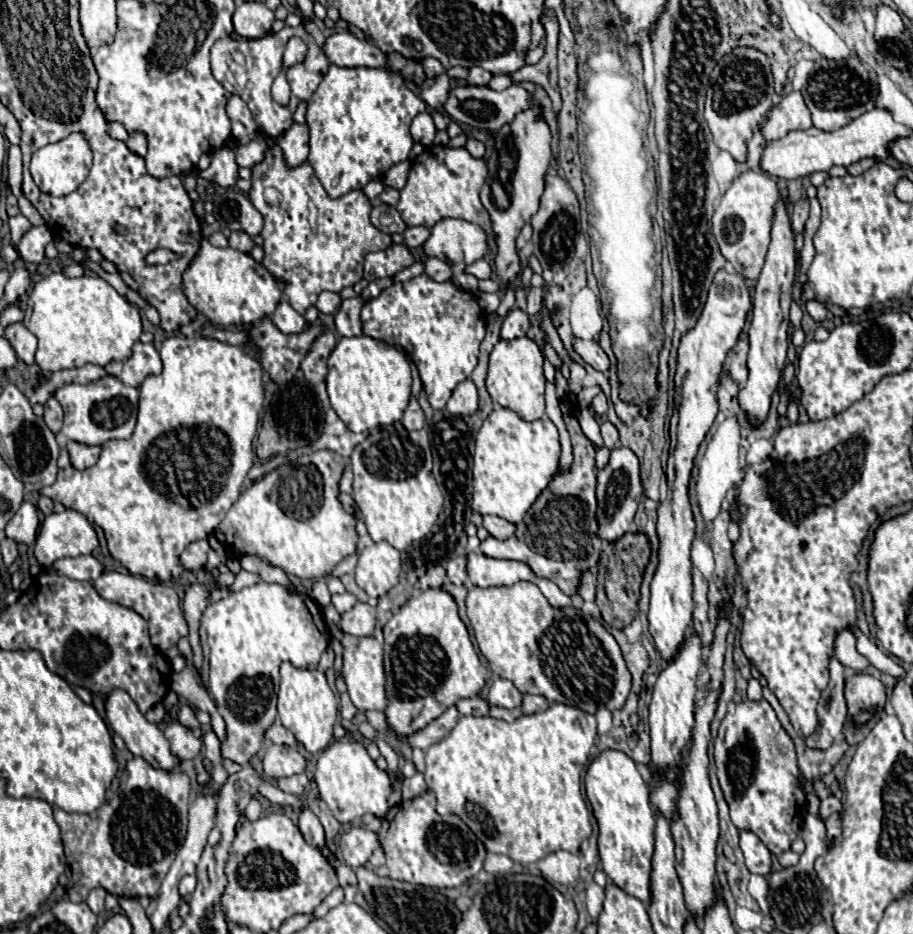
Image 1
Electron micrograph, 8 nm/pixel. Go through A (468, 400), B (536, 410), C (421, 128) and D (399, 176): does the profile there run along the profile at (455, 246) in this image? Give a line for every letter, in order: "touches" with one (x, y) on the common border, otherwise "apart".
A: apart
B: apart
C: apart
D: apart

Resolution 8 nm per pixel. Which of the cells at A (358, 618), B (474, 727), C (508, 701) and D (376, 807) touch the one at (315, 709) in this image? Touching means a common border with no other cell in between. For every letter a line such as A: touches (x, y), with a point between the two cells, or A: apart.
A: apart
B: apart
C: apart
D: touches (325, 748)

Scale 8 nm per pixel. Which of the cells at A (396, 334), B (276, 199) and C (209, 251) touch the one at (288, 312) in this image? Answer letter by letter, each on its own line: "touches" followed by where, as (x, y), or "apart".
A: apart
B: touches (293, 307)
C: touches (275, 306)

